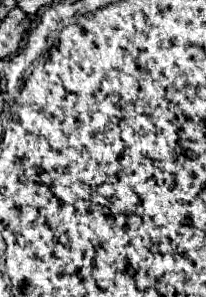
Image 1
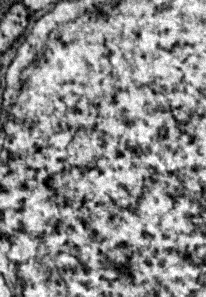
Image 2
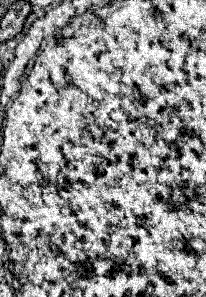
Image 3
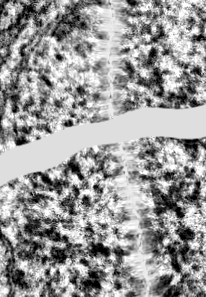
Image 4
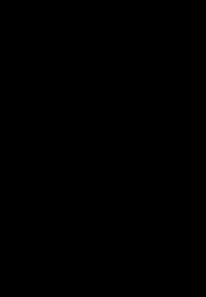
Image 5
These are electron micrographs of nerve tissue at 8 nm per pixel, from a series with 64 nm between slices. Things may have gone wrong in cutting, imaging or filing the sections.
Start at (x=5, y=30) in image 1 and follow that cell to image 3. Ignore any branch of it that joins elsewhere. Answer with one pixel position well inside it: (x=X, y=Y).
(x=12, y=25)

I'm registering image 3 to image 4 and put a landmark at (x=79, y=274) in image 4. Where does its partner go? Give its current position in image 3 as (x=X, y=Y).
(x=78, y=267)

